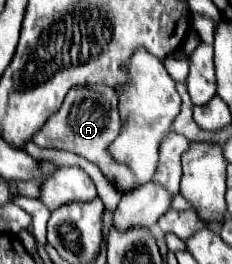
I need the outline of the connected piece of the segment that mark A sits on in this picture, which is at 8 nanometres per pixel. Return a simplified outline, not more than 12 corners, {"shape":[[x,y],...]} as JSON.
{"shape":[[74,86],[32,142],[94,162],[120,190],[136,180],[108,156],[118,136],[110,86]]}

